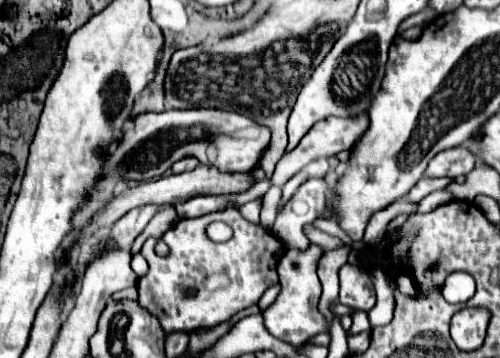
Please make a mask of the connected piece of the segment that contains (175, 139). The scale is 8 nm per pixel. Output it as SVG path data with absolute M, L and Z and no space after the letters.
M197 108L197 110L167 110L161 114L141 114L135 118L135 128L127 130L125 140L121 140L113 150L107 150L105 156L105 168L103 168L103 176L101 182L97 184L97 190L91 194L87 206L73 218L73 232L67 236L67 240L71 240L71 236L75 236L75 232L79 232L79 228L91 218L91 212L99 206L103 206L111 196L113 196L113 188L119 180L151 180L155 176L161 176L163 172L167 172L173 162L185 158L185 156L195 156L199 158L201 164L215 164L219 170L227 170L227 172L247 172L251 170L255 164L259 164L261 160L261 152L263 148L269 144L271 132L267 128L263 128L261 124L249 120L247 116L241 116L237 112L227 112L227 110L215 110L215 108Z

